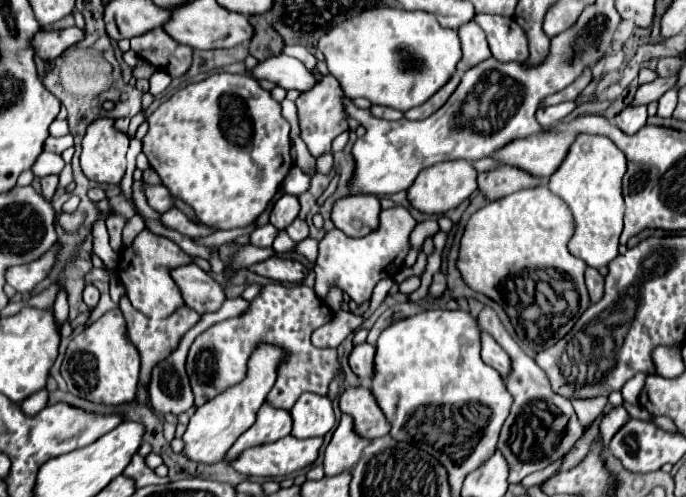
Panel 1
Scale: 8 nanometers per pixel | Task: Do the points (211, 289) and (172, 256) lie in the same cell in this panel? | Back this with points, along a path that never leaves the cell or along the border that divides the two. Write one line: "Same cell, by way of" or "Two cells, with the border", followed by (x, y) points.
Two cells, with the border (185, 305), (182, 291), (175, 283), (171, 273), (172, 270), (180, 266), (187, 266), (193, 263)

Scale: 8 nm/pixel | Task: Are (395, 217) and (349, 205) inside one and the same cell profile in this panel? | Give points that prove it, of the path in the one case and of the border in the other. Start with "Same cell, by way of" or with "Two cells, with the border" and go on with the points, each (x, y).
Two cells, with the border (336, 227), (338, 230), (342, 230), (346, 236), (363, 238), (378, 229), (380, 212), (383, 209)

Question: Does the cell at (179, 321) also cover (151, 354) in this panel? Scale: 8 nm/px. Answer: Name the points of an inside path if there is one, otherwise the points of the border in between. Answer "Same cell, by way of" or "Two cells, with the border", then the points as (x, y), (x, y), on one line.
Same cell, by way of (173, 340)

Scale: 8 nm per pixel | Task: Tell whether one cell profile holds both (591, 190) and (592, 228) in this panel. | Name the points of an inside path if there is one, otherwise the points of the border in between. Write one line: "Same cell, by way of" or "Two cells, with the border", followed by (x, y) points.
Same cell, by way of (599, 211)

